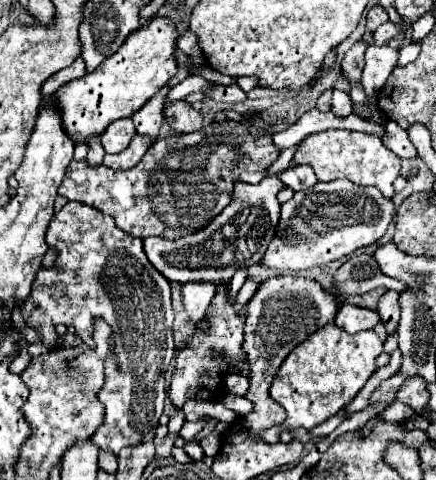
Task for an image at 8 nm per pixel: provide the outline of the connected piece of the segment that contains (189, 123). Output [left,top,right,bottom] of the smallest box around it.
[164,101,202,133]

